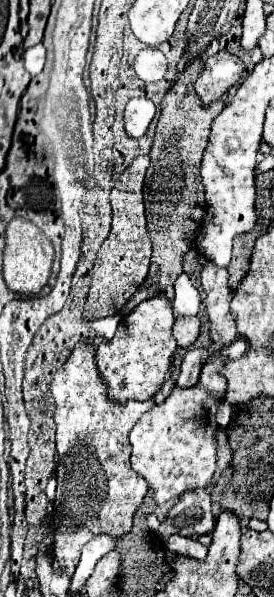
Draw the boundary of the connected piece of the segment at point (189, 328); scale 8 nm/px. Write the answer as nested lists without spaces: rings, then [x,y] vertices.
[[[177,317],[173,325],[173,337],[179,347],[189,347],[199,337],[199,319],[197,317]]]

